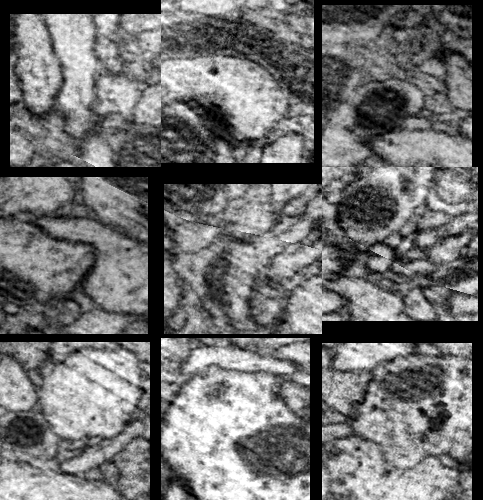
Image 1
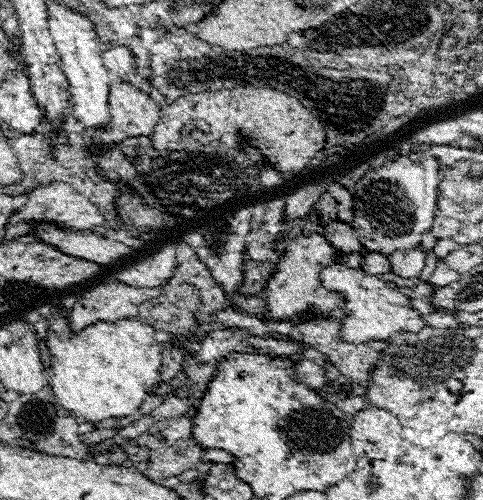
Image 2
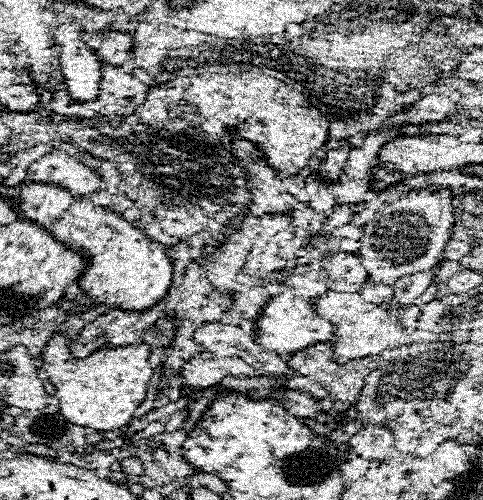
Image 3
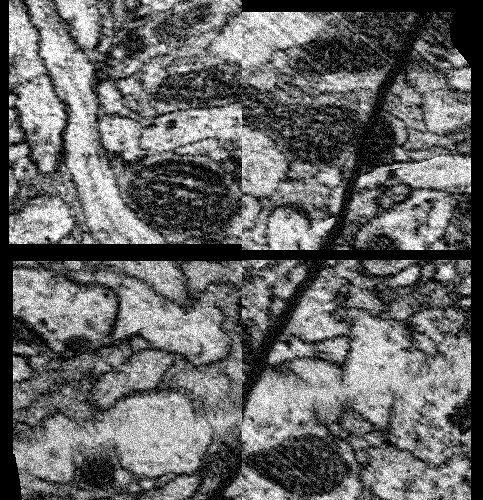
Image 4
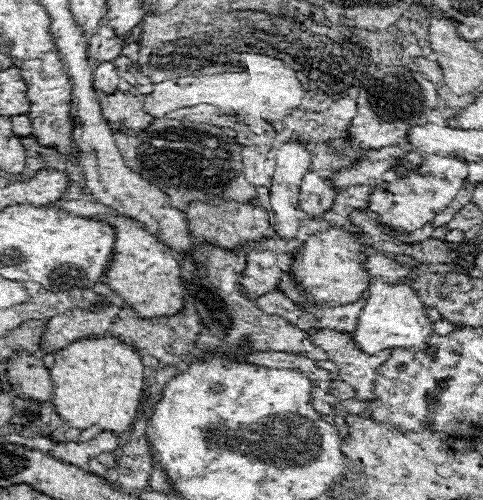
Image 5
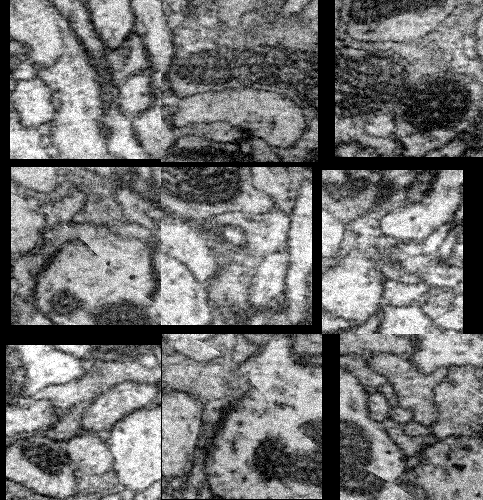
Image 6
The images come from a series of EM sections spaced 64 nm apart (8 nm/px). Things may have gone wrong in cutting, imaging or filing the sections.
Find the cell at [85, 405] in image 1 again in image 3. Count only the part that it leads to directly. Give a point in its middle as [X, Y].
[97, 391]

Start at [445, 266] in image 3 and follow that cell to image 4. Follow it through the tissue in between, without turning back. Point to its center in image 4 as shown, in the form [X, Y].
[447, 273]

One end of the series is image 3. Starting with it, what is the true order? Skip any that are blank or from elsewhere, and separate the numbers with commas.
3, 2, 1, 4, 5, 6

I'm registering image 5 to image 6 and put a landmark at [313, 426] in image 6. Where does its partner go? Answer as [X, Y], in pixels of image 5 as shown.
[278, 415]

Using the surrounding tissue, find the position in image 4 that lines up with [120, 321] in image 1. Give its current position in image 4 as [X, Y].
[171, 356]

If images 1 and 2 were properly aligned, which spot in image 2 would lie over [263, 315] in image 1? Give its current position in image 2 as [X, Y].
[264, 280]

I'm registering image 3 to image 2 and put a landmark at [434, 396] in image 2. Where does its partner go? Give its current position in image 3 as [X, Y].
[429, 406]

